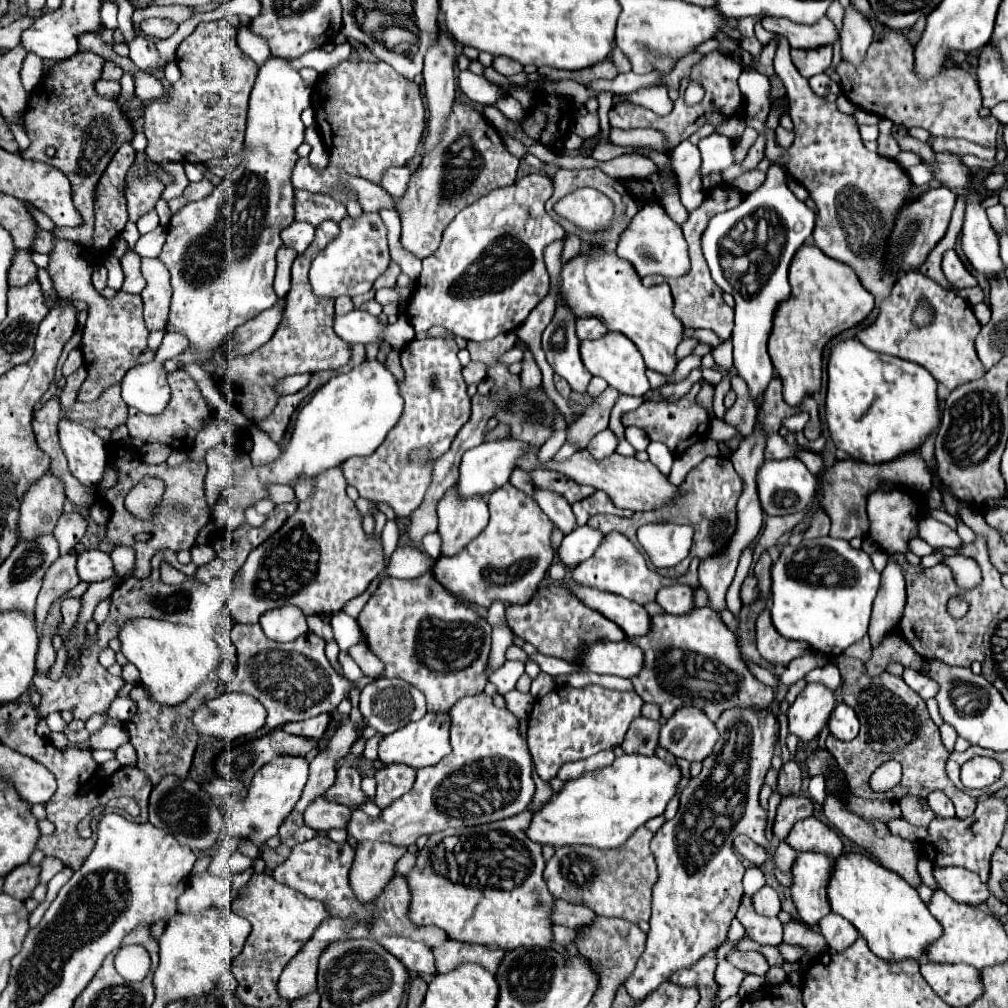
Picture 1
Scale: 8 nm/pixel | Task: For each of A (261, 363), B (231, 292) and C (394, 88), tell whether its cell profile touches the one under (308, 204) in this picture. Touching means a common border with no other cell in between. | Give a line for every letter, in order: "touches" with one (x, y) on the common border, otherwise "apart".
A: touches (328, 219)
B: touches (293, 205)
C: touches (313, 192)

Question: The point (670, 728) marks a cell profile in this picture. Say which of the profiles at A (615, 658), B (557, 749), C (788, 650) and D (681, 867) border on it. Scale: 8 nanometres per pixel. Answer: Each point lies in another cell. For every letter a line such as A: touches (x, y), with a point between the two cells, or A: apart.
A: apart
B: apart
C: apart
D: touches (714, 744)

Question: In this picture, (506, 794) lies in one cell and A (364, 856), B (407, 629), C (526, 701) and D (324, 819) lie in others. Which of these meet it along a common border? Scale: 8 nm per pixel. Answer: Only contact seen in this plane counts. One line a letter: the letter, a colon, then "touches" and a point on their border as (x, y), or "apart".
A: touches (384, 841)
B: touches (463, 697)
C: touches (511, 713)
D: touches (349, 819)

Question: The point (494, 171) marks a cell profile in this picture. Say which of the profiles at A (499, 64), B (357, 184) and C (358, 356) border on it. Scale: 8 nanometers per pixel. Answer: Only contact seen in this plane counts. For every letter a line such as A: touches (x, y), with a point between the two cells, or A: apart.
A: apart
B: touches (397, 205)
C: apart

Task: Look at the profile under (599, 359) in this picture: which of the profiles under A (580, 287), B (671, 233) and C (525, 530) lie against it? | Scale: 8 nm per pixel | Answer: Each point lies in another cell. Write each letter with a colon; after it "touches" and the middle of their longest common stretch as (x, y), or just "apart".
A: touches (633, 344)
B: apart
C: apart

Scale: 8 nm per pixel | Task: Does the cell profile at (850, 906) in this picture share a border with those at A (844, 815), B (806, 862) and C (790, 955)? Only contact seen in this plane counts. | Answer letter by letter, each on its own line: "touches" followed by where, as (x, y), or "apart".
A: touches (893, 872)
B: touches (828, 884)
C: apart

